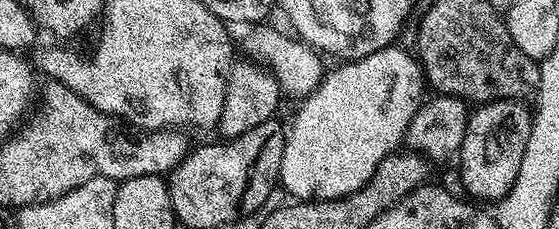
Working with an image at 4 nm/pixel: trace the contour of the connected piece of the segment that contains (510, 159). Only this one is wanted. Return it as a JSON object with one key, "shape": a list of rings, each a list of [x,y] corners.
{"shape":[[[495,99],[493,103],[481,104],[471,114],[462,150],[456,156],[457,162],[462,162],[462,183],[467,196],[497,201],[512,189],[512,181],[516,181],[516,173],[520,173],[520,160],[528,145],[531,118],[531,108],[525,102],[512,99]]]}

